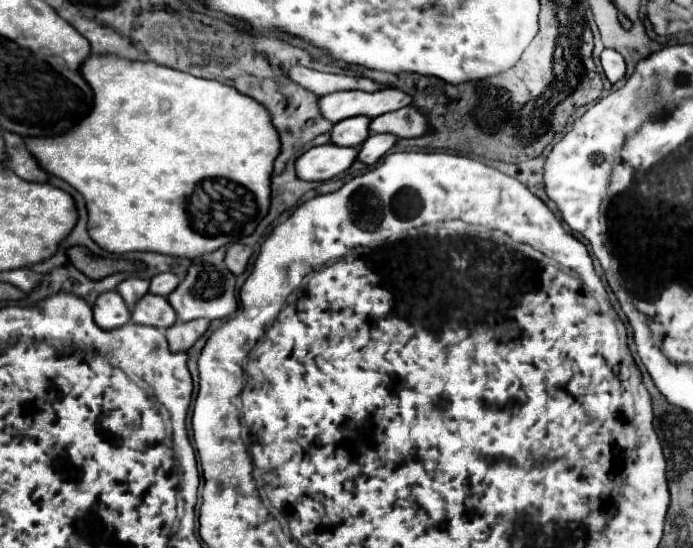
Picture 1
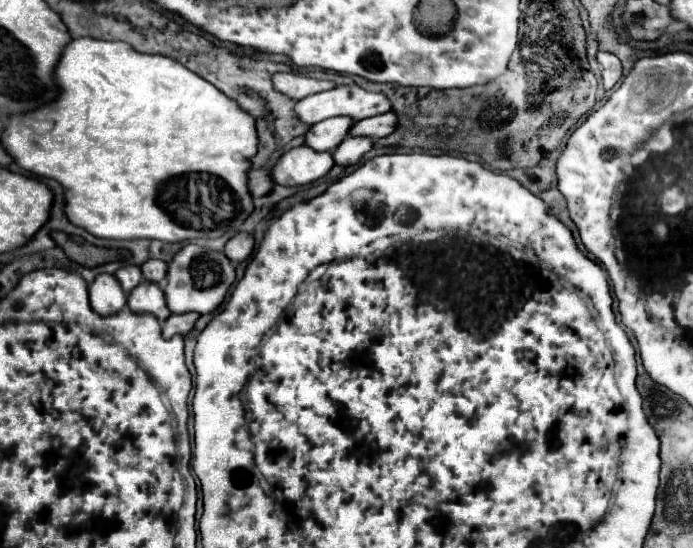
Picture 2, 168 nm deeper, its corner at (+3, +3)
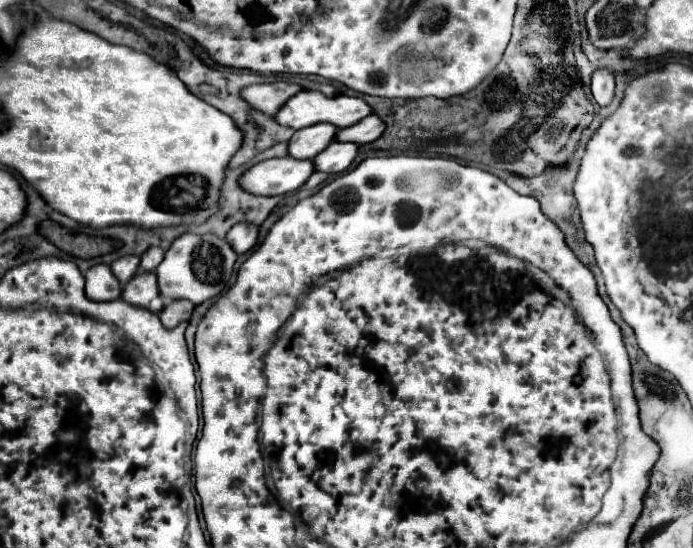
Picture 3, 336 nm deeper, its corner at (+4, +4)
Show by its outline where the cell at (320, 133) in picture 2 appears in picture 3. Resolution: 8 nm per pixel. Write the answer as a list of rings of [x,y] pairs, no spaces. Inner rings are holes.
[[[317,123],[295,131],[295,135],[289,141],[289,155],[295,159],[317,157],[335,139],[337,131],[339,129],[329,123]]]

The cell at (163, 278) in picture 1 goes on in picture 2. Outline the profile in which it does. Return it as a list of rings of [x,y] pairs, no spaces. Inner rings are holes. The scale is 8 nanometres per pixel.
[[[146,260],[142,266],[142,274],[146,280],[150,282],[156,282],[156,284],[164,284],[164,278],[166,278],[166,270],[168,270],[168,264],[164,260]]]

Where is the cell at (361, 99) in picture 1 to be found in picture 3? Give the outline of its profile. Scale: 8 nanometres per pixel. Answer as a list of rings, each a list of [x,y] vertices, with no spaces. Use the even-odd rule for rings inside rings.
[[[301,91],[293,95],[275,115],[281,125],[303,129],[315,123],[333,123],[337,127],[351,127],[363,117],[371,115],[373,107],[361,97],[335,95],[327,97],[321,91]]]

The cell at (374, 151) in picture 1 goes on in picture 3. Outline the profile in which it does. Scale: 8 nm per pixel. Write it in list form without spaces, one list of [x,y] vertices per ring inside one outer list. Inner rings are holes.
[[[333,141],[325,151],[321,151],[313,163],[315,171],[325,171],[325,173],[343,173],[353,159],[357,157],[359,147],[355,143],[339,143]]]

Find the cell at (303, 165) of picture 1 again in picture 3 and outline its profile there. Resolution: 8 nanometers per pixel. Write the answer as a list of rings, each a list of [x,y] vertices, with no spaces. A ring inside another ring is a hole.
[[[275,157],[253,165],[243,177],[241,187],[253,195],[283,195],[299,189],[315,171],[313,161]]]

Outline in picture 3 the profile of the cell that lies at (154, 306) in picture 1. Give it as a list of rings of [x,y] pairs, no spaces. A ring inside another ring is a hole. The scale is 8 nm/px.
[[[137,273],[133,277],[133,281],[129,281],[123,287],[121,297],[127,303],[149,309],[153,313],[159,313],[163,309],[163,301],[161,301],[161,295],[159,295],[155,273]]]

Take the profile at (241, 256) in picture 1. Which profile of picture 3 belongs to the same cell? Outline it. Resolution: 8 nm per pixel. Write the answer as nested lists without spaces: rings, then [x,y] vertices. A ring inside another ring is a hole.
[[[241,223],[235,225],[229,233],[227,233],[227,243],[233,247],[235,253],[247,253],[255,243],[257,243],[257,227],[249,225],[249,223]]]

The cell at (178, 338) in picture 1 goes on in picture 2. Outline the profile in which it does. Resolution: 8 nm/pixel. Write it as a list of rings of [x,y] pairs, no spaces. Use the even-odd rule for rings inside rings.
[[[186,312],[186,314],[170,314],[166,322],[162,322],[162,334],[164,338],[172,338],[176,334],[188,334],[200,314]]]

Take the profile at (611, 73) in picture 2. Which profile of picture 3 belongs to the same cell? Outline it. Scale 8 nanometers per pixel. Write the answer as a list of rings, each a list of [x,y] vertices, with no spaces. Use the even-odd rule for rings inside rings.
[[[597,69],[591,79],[591,93],[595,101],[605,107],[611,103],[615,91],[615,75],[609,69]]]

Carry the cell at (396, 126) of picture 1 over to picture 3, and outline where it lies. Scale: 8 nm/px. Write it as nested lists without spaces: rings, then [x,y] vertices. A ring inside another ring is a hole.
[[[375,113],[361,119],[359,123],[351,125],[351,127],[345,127],[345,129],[339,129],[337,131],[337,141],[351,141],[351,143],[357,143],[357,145],[365,145],[365,143],[371,143],[375,139],[379,139],[385,131],[385,123],[381,121],[381,117],[377,117]]]

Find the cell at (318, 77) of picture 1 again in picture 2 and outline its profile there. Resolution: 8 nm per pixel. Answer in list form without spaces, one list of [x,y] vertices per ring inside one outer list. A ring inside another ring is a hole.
[[[274,74],[272,76],[272,86],[274,86],[276,92],[288,96],[290,100],[300,100],[300,98],[306,98],[310,94],[330,90],[336,84],[326,82],[326,80],[306,78],[306,76],[300,76],[300,74]]]

